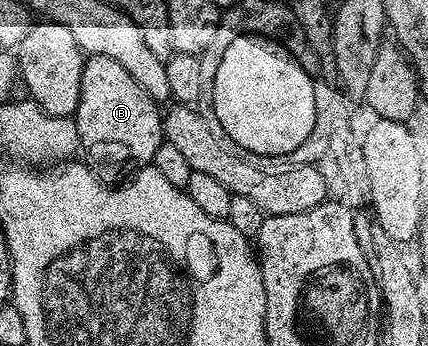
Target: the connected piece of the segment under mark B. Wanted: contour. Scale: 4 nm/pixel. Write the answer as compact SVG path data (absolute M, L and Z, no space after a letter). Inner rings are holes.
M93 54L84 61L81 72L81 100L73 117L77 124L82 153L87 153L86 161L104 175L124 173L123 175L130 176L142 166L152 165L157 148L165 140L160 107L148 96L145 88L141 88L141 84L137 84L137 80L133 80L133 76L129 76L129 72L121 68L121 64L117 64L117 60L109 60L109 56Z

